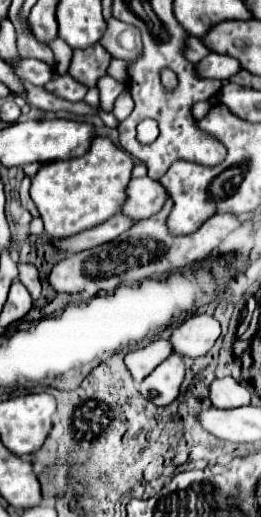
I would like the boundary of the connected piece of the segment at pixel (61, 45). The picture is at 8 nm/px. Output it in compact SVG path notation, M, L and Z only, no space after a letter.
M58 37L54 39L54 45L50 45L50 49L54 51L54 59L56 59L56 73L58 75L66 75L70 61L72 61L72 49Z

